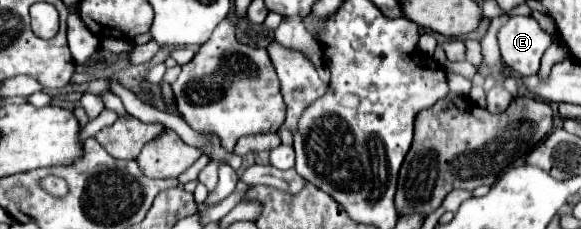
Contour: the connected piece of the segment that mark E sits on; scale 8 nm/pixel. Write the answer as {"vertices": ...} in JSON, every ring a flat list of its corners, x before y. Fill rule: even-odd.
{"vertices":[[511,16,497,38,503,62,521,76,537,74,541,56,553,44,553,36,543,32,533,16]]}

